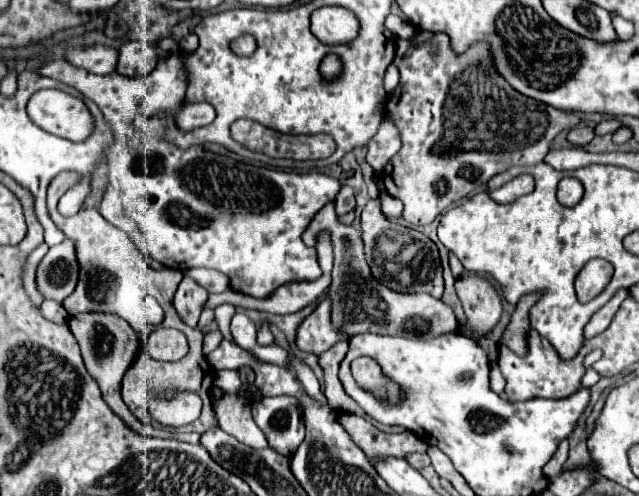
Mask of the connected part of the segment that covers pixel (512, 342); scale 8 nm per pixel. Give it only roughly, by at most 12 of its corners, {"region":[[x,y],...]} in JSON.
{"region":[[538,293],[520,297],[502,343],[526,353],[529,310]]}

